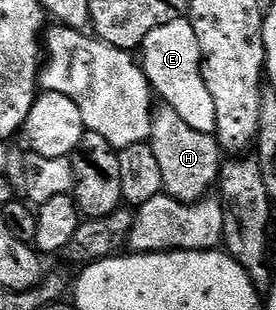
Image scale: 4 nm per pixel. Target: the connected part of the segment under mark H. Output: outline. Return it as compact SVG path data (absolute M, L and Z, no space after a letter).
M161 103L151 113L148 144L155 151L155 159L163 175L163 190L168 196L184 205L194 205L210 196L209 188L218 184L223 164L223 150L214 134L187 127L171 106Z

